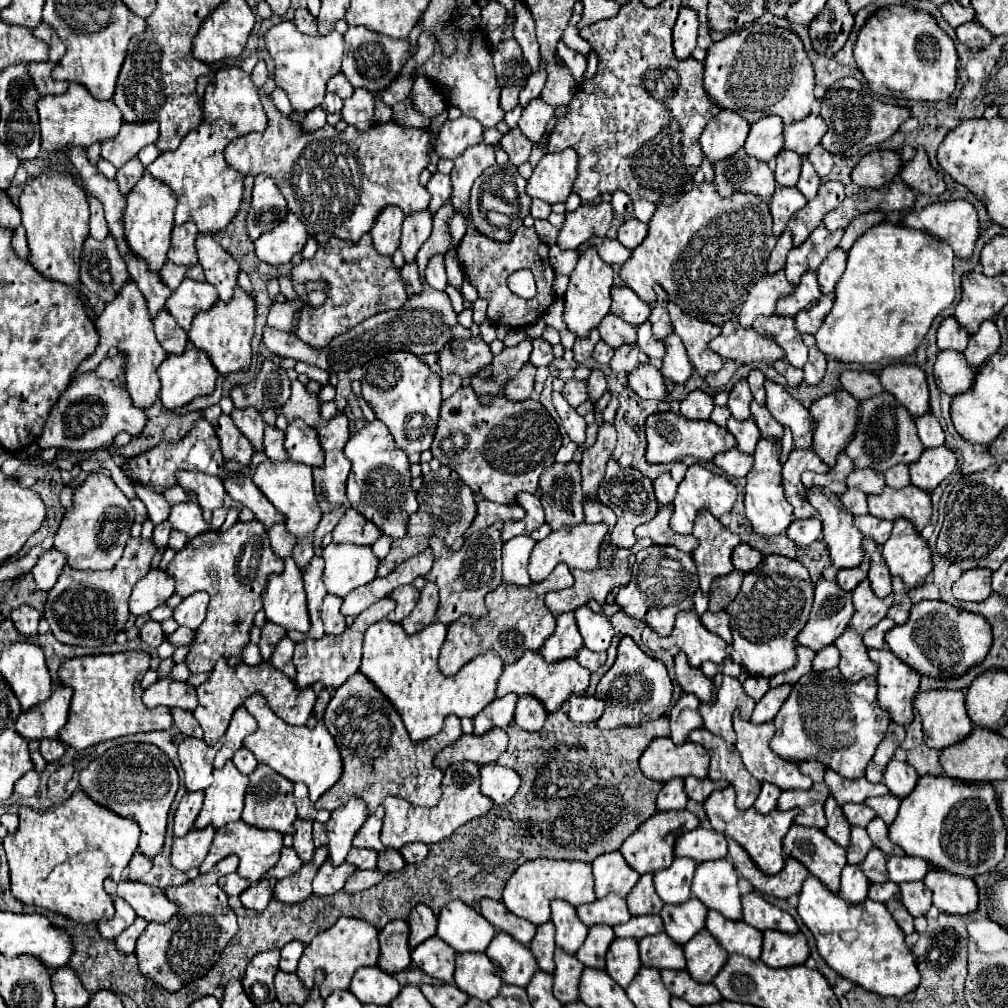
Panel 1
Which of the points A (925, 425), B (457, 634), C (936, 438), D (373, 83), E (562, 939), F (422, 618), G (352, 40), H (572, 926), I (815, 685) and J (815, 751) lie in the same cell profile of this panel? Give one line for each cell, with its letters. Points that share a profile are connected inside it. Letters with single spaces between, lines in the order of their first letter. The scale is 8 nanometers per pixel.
A C
B
D G
E H
F
I J

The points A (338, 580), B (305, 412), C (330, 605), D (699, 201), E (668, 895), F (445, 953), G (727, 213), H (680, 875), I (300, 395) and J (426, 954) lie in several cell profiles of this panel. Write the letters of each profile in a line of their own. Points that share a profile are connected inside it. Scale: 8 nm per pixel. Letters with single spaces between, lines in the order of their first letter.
A
B I
C
D G
E H
F J

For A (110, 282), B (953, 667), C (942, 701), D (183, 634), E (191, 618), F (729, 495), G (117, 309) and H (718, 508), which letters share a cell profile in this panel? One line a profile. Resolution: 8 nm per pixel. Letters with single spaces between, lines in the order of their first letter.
A
B
C
D
E
F H
G

